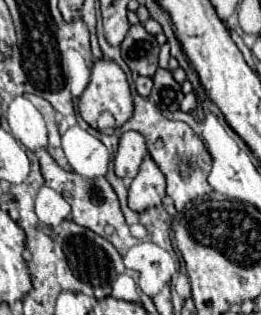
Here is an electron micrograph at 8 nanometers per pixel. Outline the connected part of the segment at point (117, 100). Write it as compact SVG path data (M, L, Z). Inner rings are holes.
M101 59L101 61L93 63L91 81L79 99L79 115L83 117L83 121L89 123L89 127L97 129L97 119L105 111L115 117L115 127L107 129L108 135L111 135L115 129L123 127L133 117L133 99L131 99L131 89L129 89L127 75L123 73L123 69L115 61L103 61Z

